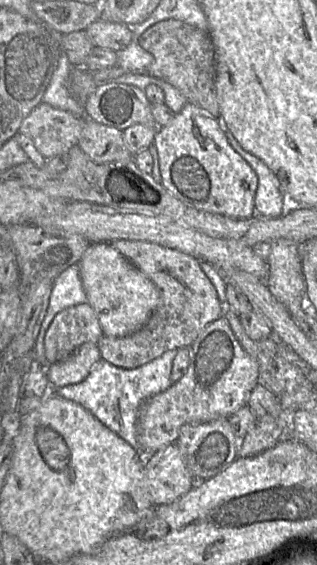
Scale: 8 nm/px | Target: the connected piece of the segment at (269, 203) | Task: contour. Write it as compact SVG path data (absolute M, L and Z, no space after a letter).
M221 121L221 128L231 146L251 165L257 174L258 185L254 197L256 214L265 217L282 215L288 208L288 202L276 175L260 158L246 151L240 145L224 121Z

